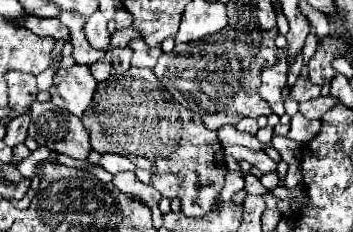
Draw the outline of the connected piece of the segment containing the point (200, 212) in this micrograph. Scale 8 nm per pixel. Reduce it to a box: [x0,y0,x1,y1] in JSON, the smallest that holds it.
[82,66,226,216]

